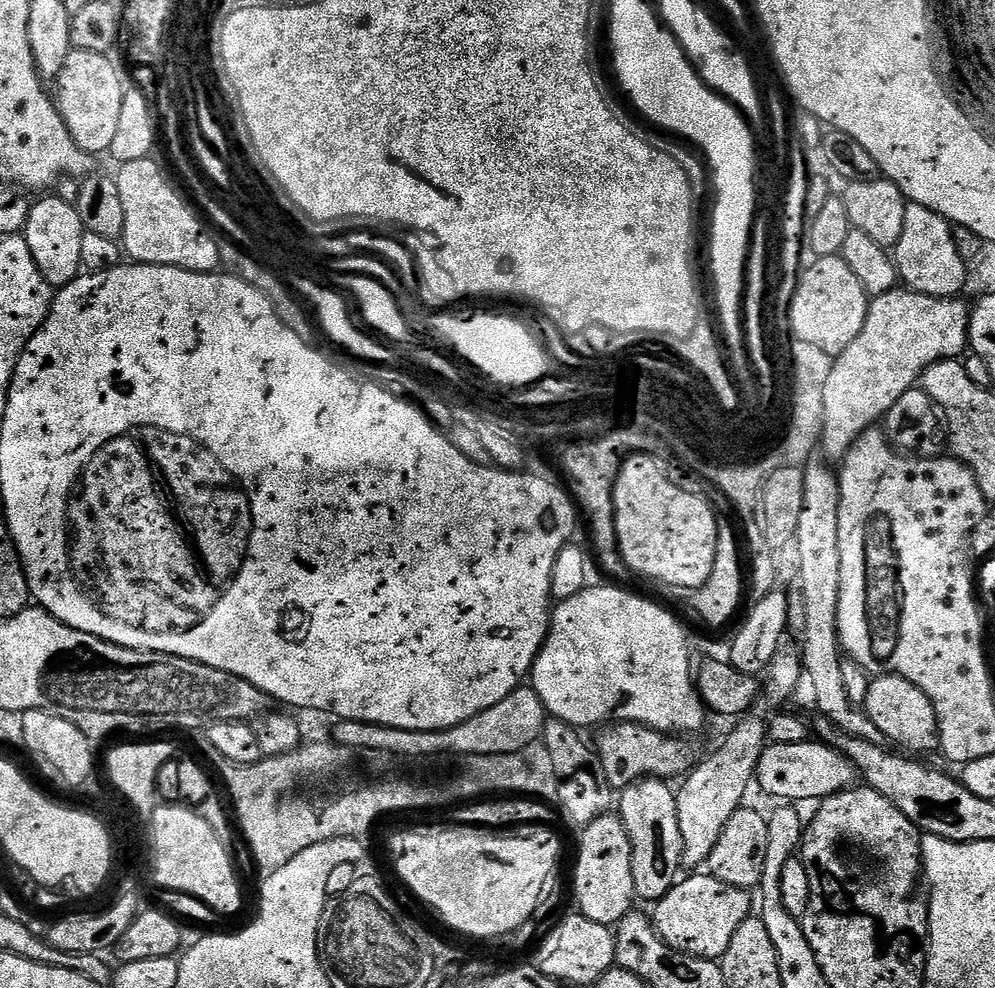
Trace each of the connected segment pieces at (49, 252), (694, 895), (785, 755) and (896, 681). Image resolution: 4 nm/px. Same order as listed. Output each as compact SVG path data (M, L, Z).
M57 194L41 196L44 197L32 205L22 235L26 246L30 246L30 254L34 254L34 262L38 262L38 270L42 270L42 278L46 278L52 289L59 290L81 275L82 238L85 230L75 204L64 202Z
M688 874L683 878L677 879L668 893L660 900L655 902L650 912L650 919L656 928L656 933L664 940L675 952L684 952L688 956L697 956L703 960L723 961L726 950L730 946L730 938L734 938L734 930L742 926L754 912L754 900L743 888L735 888L718 878L707 874Z
M828 742L802 744L769 743L756 764L755 783L768 796L777 796L780 802L813 800L819 802L836 792L853 787L854 769L846 757Z
M883 674L877 675L875 679L869 683L868 693L866 694L866 698L864 699L864 703L862 705L864 712L867 713L867 716L870 717L875 726L878 726L878 729L885 735L887 743L889 745L894 746L893 744L897 744L897 749L903 750L908 754L918 754L914 752L936 752L940 746L940 731L938 730L938 718L936 717L936 711L934 710L934 706L930 702L930 698L926 698L926 694L922 694L922 690L918 690L918 686L914 686L914 682L906 682L906 678L902 678L901 676L886 676Z

